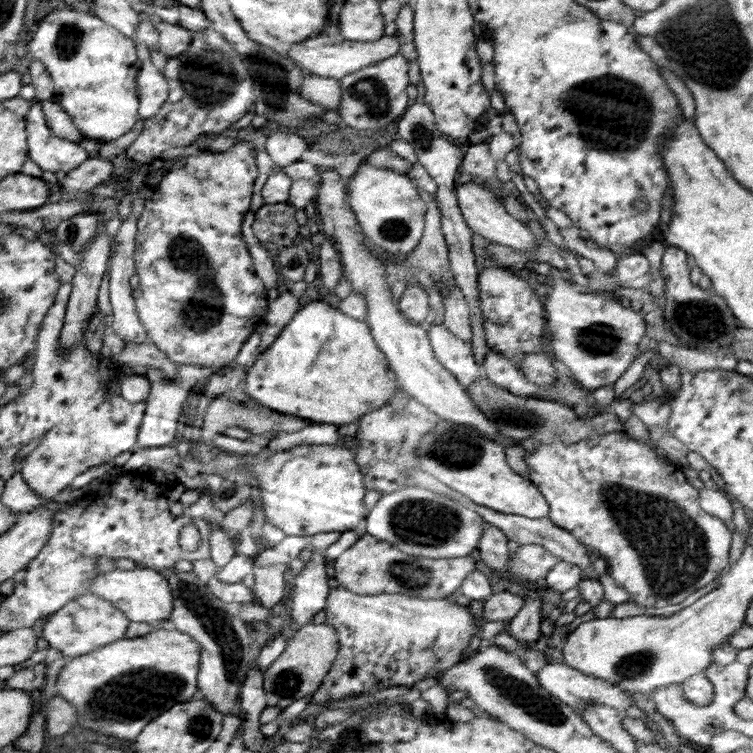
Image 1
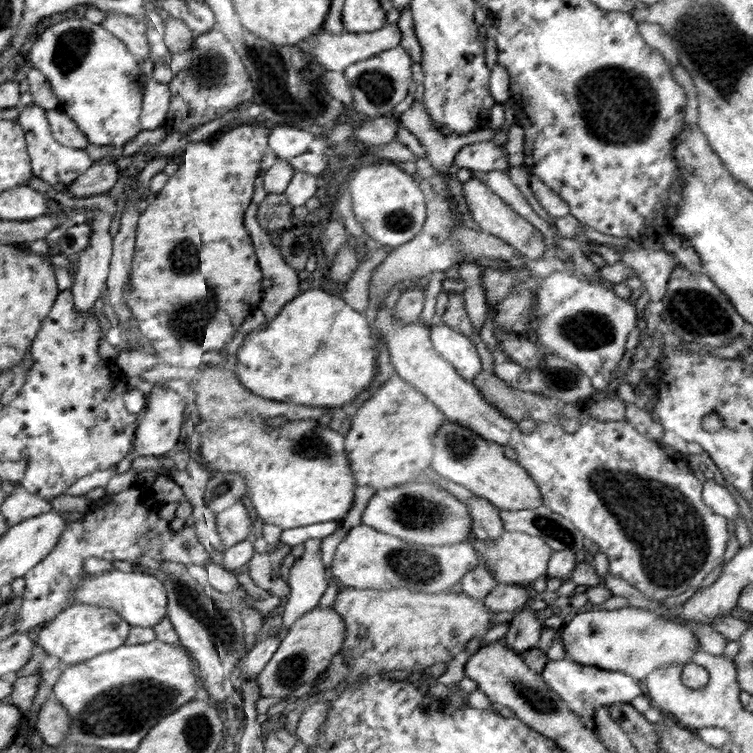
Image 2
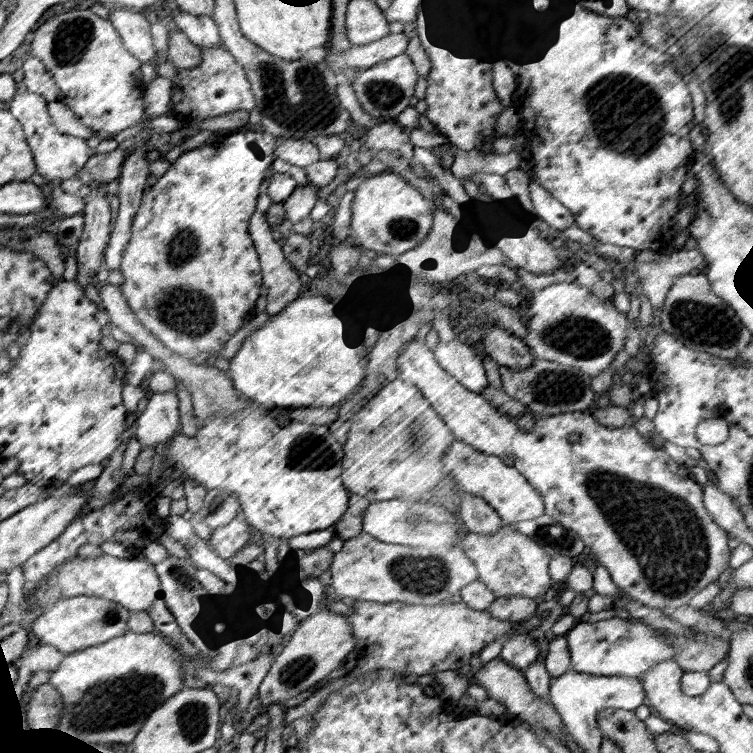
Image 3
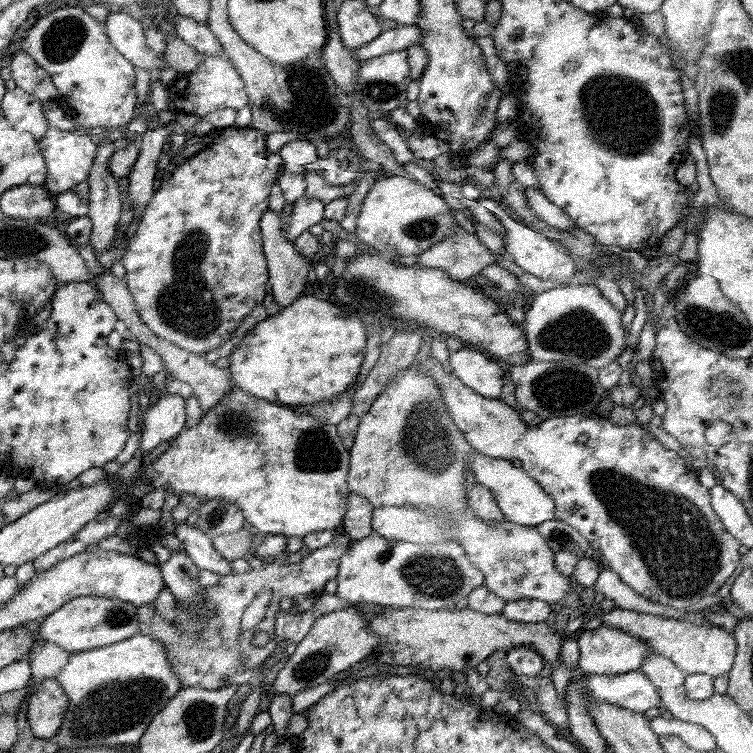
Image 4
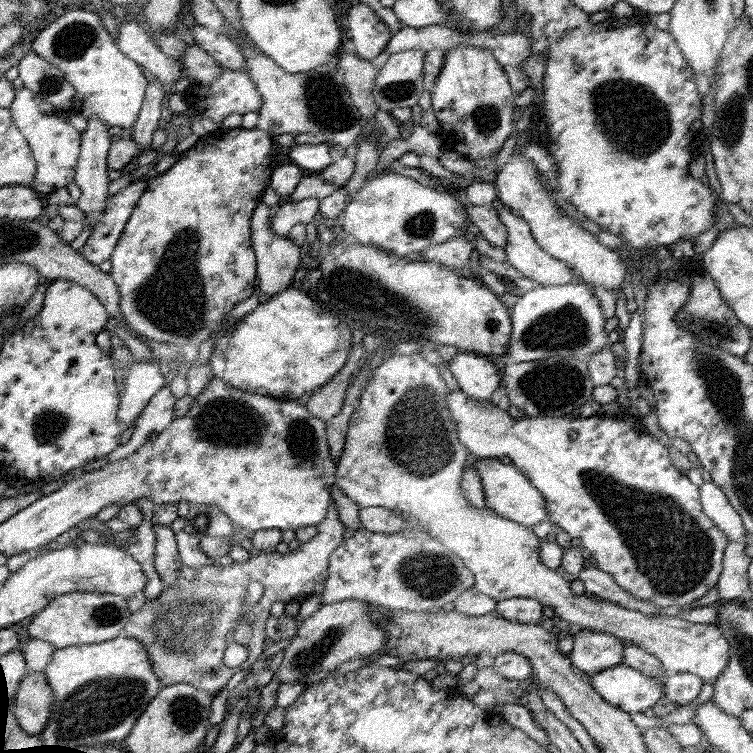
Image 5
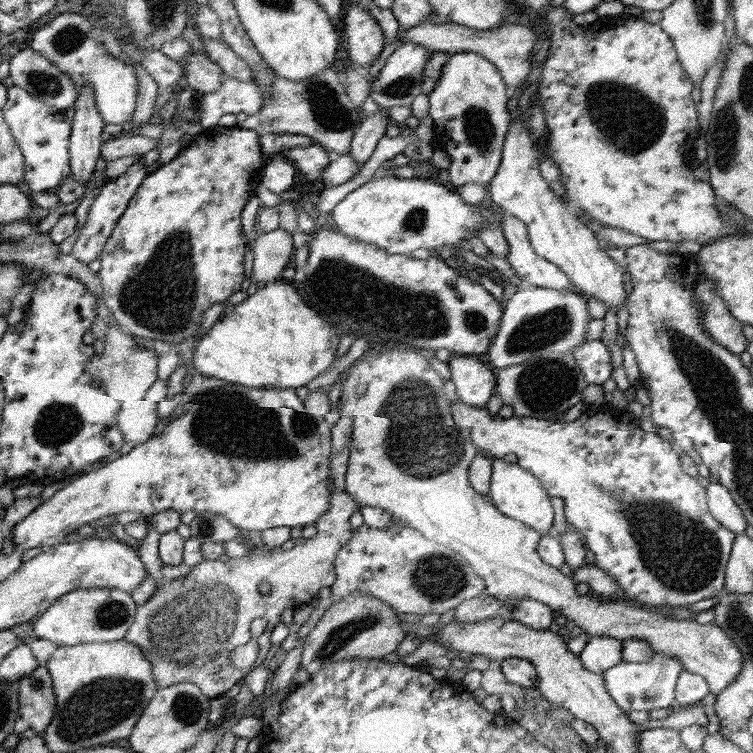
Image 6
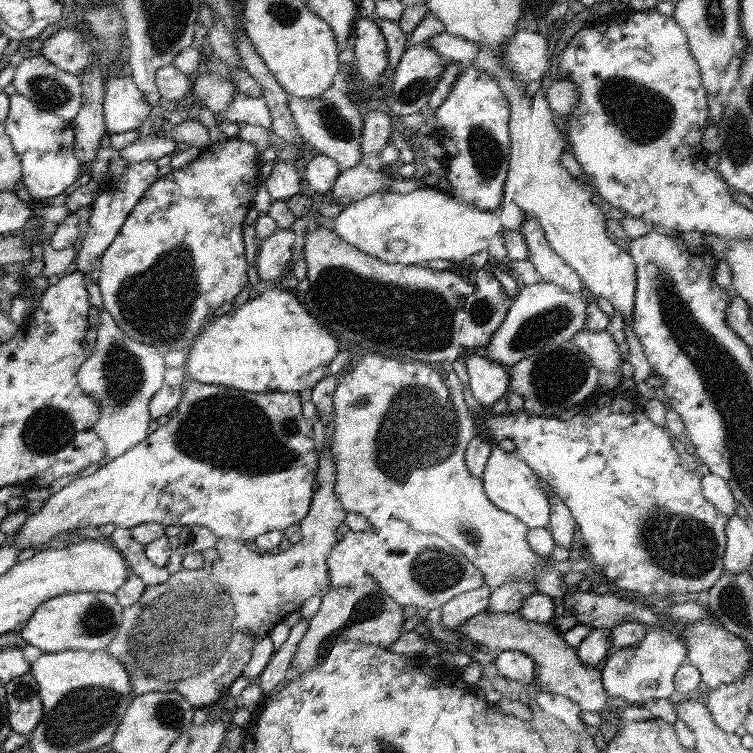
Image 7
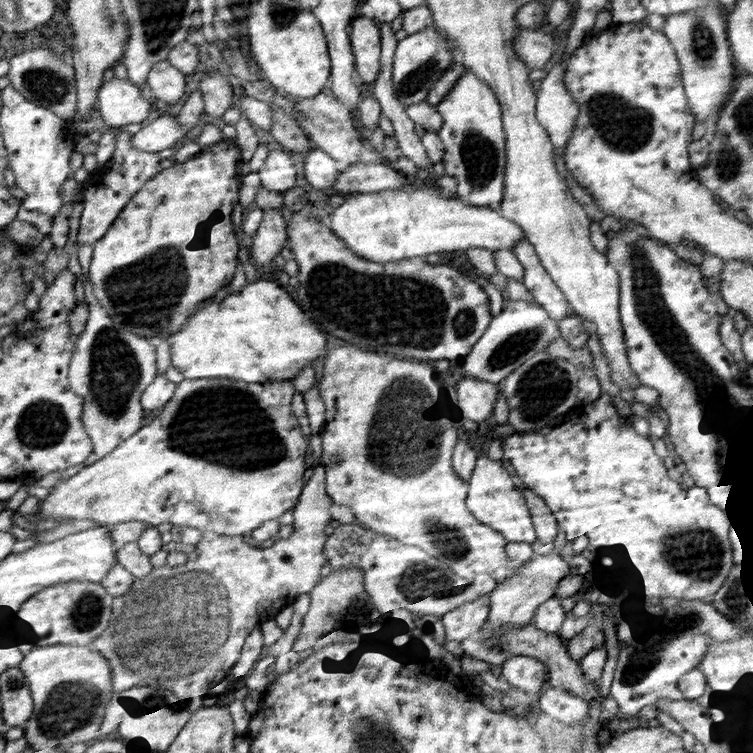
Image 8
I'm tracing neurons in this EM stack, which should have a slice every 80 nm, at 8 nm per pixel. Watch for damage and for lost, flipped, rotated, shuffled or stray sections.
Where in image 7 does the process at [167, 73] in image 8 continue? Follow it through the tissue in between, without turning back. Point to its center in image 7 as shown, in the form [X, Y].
[172, 85]

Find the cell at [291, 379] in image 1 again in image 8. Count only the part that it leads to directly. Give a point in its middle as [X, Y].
[258, 336]

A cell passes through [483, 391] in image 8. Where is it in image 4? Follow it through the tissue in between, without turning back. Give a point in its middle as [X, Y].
[470, 366]

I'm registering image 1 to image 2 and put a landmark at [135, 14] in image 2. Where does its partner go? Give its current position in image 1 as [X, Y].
[134, 5]

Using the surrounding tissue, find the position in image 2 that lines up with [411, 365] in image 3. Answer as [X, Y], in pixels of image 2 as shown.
[410, 356]

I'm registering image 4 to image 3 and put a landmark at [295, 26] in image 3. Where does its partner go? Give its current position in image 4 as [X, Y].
[286, 24]

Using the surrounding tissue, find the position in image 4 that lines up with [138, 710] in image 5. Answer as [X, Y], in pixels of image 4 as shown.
[147, 712]

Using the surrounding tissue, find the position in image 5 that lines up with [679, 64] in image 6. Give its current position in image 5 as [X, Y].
[686, 65]

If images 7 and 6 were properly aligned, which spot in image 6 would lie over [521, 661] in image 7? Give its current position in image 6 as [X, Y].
[525, 671]

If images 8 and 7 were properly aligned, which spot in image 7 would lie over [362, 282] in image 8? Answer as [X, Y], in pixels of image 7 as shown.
[369, 287]

